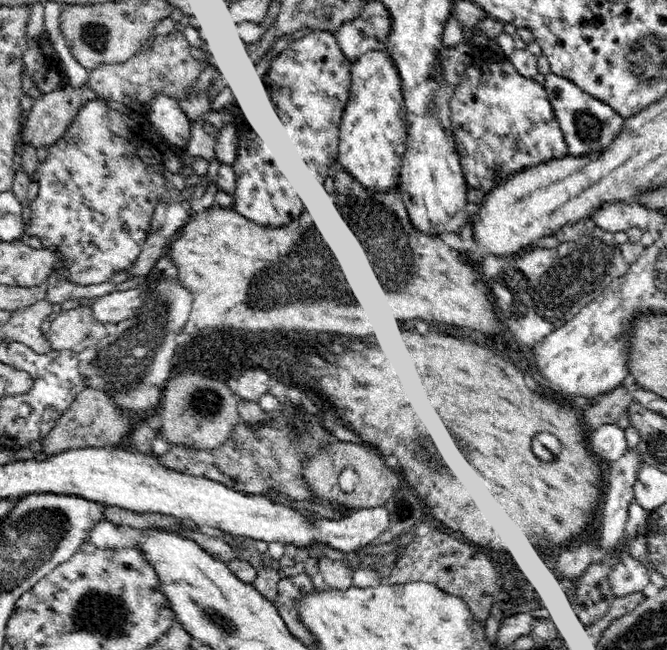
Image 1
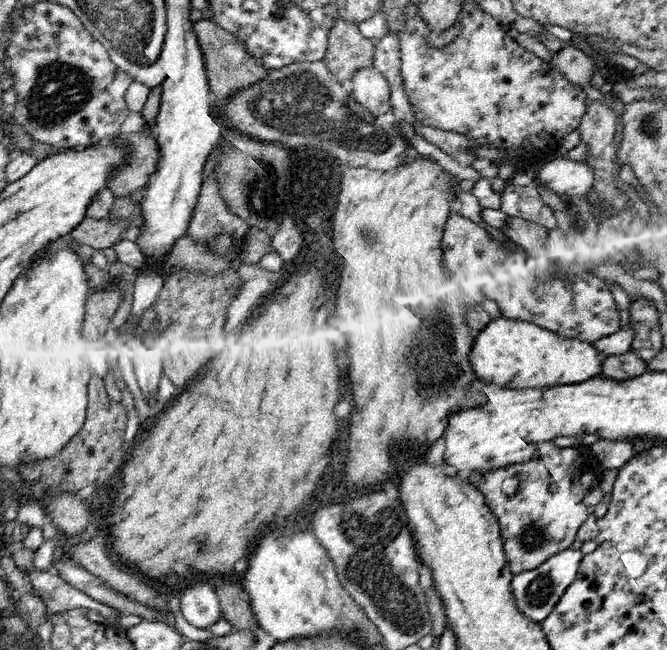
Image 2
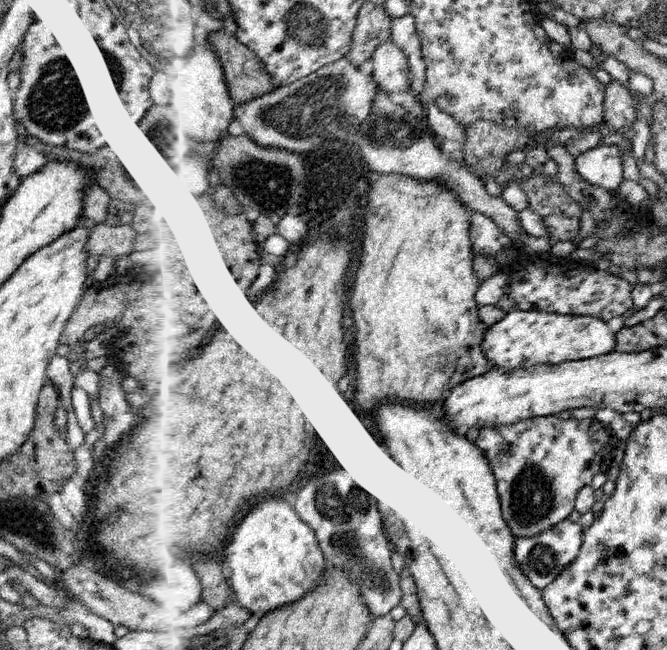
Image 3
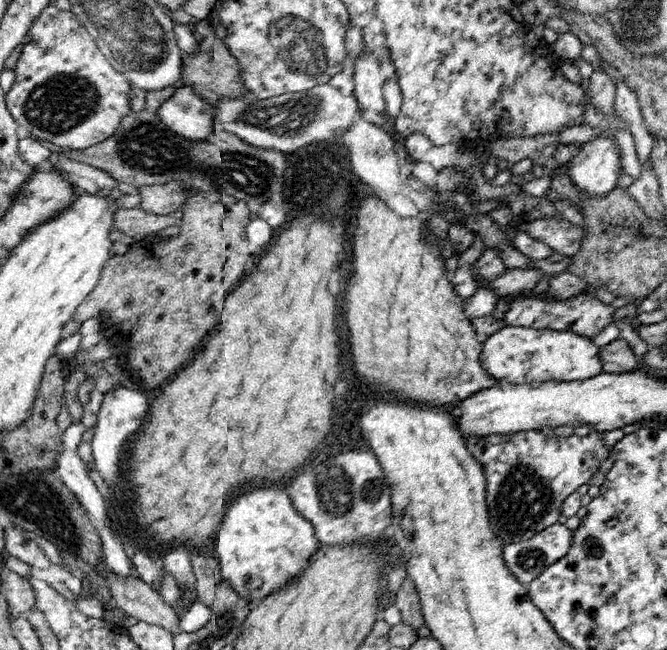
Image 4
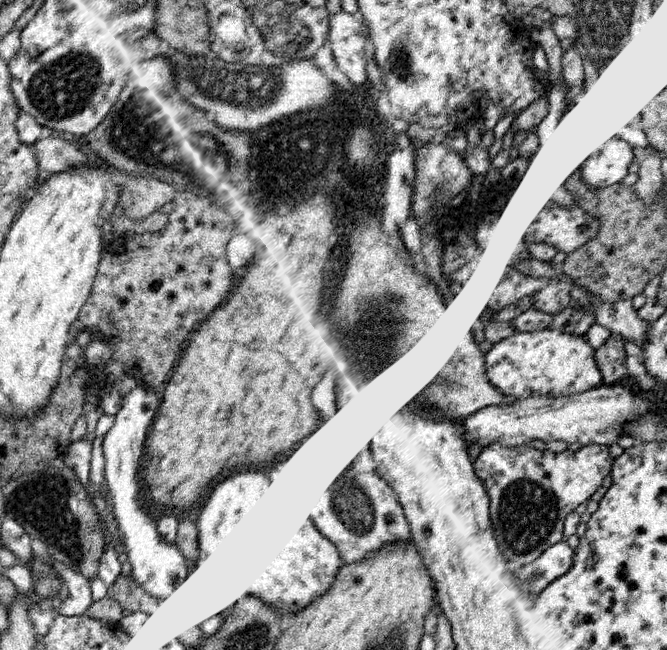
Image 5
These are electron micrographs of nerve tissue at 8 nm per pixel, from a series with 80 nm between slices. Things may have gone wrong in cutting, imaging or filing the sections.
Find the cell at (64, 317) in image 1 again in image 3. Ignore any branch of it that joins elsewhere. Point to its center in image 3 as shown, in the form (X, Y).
(373, 30)

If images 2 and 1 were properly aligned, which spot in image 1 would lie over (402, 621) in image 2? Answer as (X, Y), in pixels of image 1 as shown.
(598, 265)

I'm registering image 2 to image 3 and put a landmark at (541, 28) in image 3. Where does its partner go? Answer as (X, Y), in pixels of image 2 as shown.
(521, 42)

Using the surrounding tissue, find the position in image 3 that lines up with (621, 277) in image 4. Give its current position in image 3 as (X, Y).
(633, 260)

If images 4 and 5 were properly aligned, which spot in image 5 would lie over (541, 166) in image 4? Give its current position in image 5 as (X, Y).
(519, 149)

